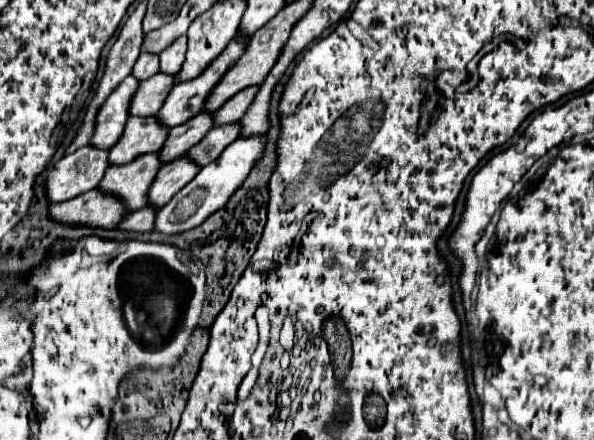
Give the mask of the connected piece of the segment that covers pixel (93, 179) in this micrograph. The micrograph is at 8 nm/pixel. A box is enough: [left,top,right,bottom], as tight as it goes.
[45,146,107,202]

